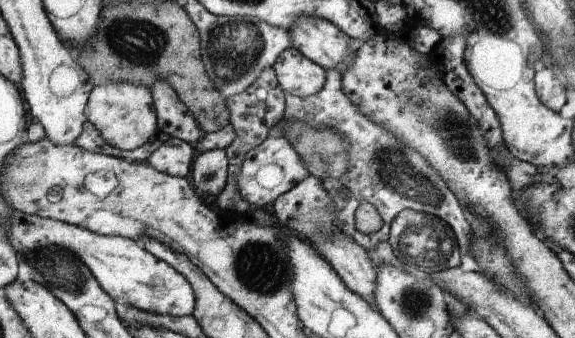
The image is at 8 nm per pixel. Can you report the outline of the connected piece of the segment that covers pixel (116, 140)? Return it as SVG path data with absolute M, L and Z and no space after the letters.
M109 81L94 87L86 107L87 120L99 131L104 141L119 150L135 150L158 132L158 115L149 86Z

